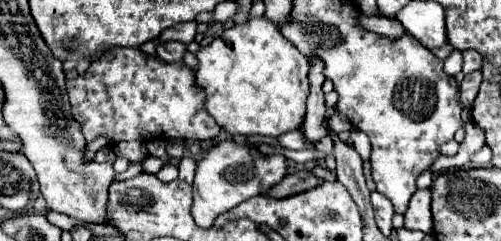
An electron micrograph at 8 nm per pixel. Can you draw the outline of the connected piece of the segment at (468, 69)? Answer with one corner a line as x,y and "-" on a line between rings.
464,51
462,55
464,55
464,67
462,67
464,73
472,73
472,71
476,71
476,69
480,69
482,63
484,63
484,57
478,55
476,51

